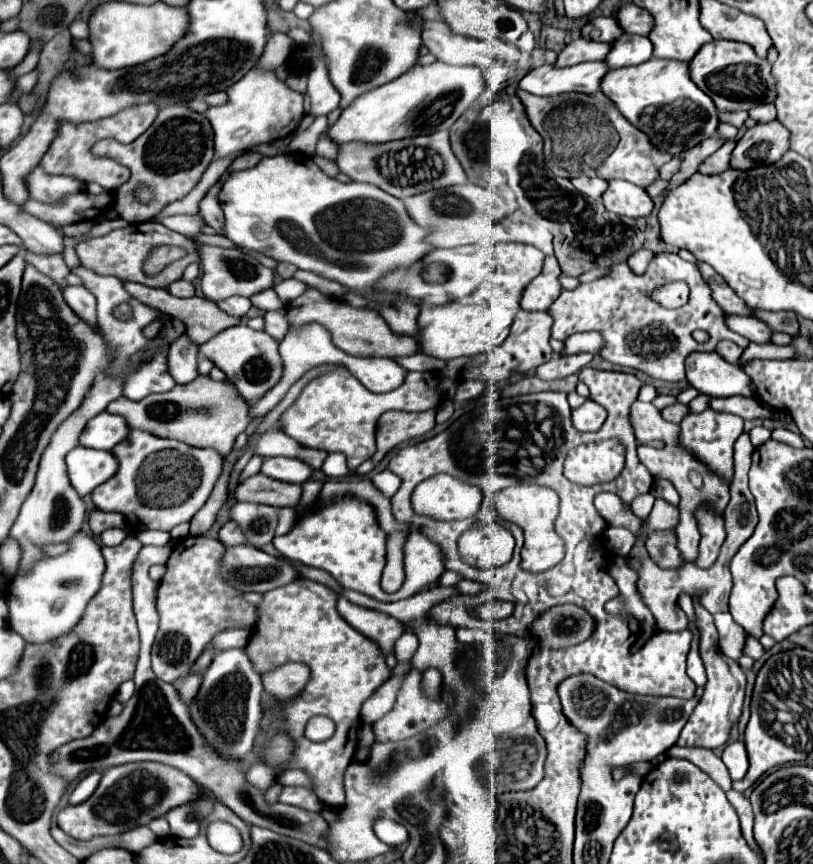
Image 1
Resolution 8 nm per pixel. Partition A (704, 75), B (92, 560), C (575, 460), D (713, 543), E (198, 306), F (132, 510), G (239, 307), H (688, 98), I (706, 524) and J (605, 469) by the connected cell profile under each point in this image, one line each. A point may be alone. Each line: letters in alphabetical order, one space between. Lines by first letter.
A
B
C J
D I
E
F
G
H

